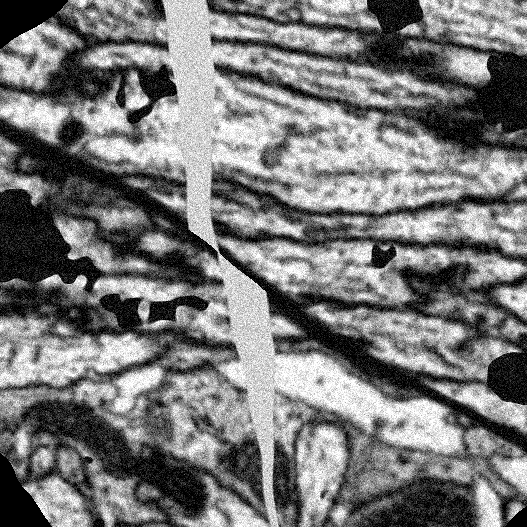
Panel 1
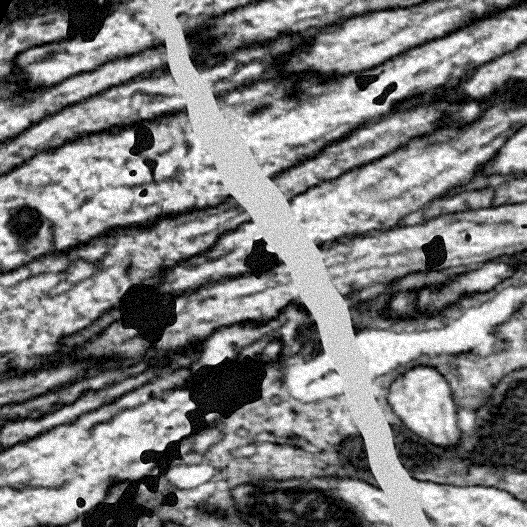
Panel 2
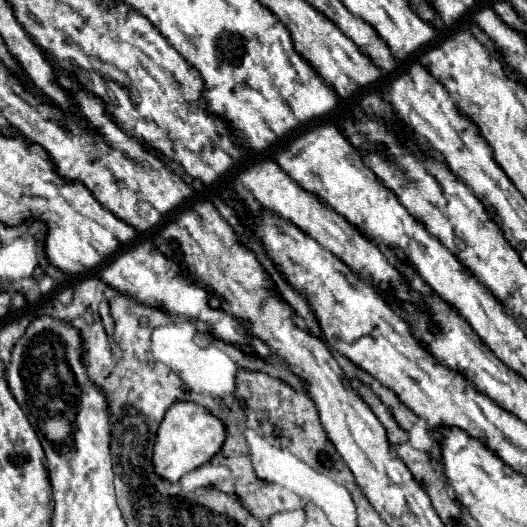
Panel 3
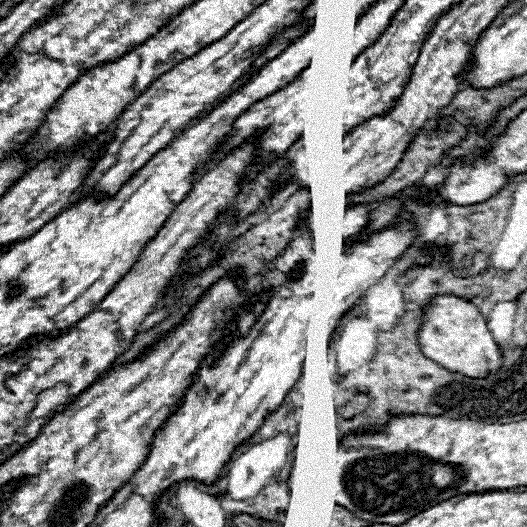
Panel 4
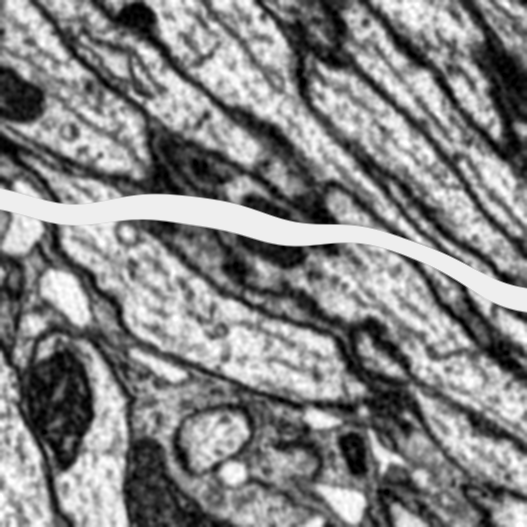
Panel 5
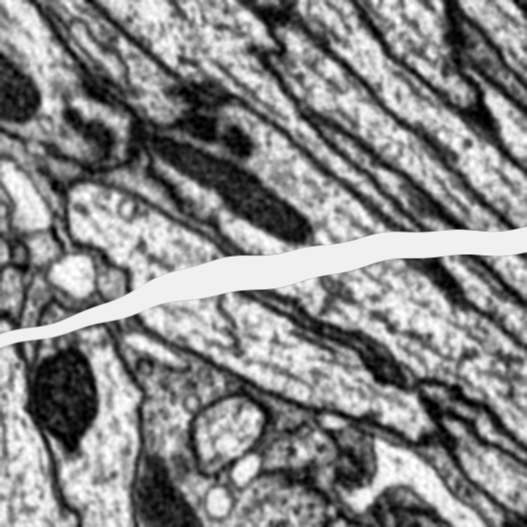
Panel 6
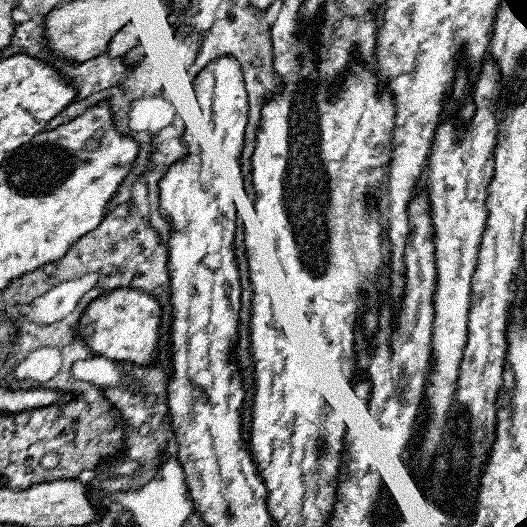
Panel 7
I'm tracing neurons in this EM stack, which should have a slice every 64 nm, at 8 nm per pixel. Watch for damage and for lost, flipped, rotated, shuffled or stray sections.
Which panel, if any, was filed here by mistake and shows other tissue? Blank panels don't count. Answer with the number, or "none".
none

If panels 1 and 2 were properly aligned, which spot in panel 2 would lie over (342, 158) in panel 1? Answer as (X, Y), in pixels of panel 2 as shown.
(261, 129)

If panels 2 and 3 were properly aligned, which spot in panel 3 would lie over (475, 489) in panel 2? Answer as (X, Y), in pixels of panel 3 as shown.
(117, 525)

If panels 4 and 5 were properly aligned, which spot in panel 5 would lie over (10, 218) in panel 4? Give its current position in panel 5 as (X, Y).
(297, 1)

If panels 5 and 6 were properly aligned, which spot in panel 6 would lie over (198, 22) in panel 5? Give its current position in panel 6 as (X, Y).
(192, 30)

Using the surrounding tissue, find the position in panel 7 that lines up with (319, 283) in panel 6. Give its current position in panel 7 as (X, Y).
(306, 292)

